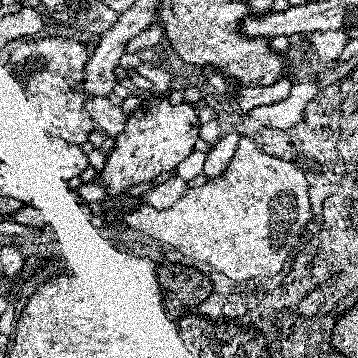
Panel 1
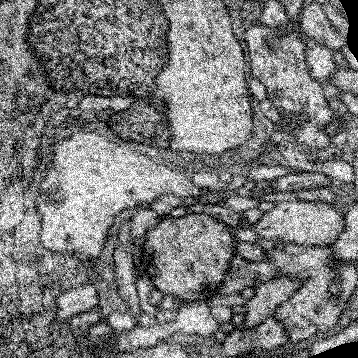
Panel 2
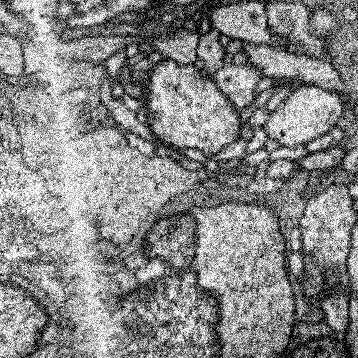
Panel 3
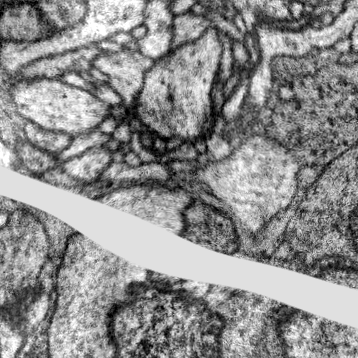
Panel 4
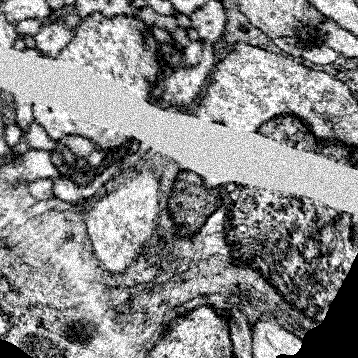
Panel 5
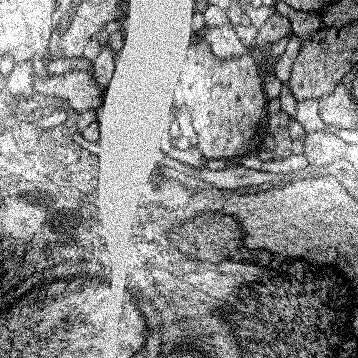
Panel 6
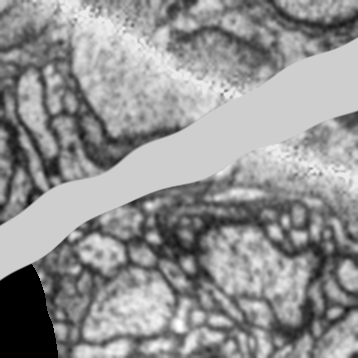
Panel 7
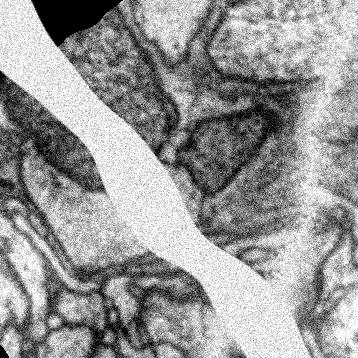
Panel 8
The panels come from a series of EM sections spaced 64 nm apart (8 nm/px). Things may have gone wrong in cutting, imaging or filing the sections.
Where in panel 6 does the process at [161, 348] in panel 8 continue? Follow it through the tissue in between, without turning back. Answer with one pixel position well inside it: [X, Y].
[226, 42]

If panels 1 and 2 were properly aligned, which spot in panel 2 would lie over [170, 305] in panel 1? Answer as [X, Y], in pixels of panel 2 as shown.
[165, 101]

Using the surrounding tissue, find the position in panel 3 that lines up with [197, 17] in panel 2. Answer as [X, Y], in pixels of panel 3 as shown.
[255, 336]

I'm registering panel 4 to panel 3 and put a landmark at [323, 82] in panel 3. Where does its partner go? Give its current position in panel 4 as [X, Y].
[31, 81]

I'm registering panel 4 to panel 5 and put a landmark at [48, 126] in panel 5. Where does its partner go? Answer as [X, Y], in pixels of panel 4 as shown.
[216, 43]

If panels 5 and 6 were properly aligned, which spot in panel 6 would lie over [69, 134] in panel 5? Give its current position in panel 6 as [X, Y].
[185, 106]

